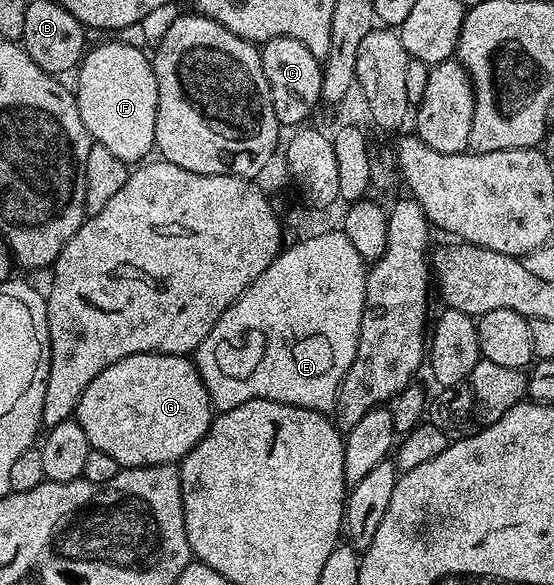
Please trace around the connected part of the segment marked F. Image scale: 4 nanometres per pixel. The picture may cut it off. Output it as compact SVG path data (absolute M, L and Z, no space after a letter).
M102 43L99 47L91 46L83 55L76 71L77 75L78 108L91 140L104 145L104 149L116 153L116 157L120 157L128 165L145 160L149 156L146 154L155 150L154 134L156 133L156 113L158 112L158 86L151 56L147 52L145 55L140 48L133 47L130 43Z

